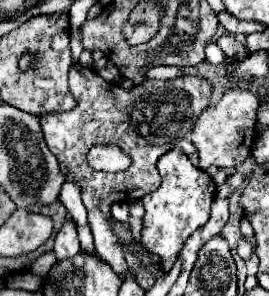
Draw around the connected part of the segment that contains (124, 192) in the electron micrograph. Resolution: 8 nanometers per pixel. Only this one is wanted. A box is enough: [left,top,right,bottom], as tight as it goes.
[40,65,212,273]

